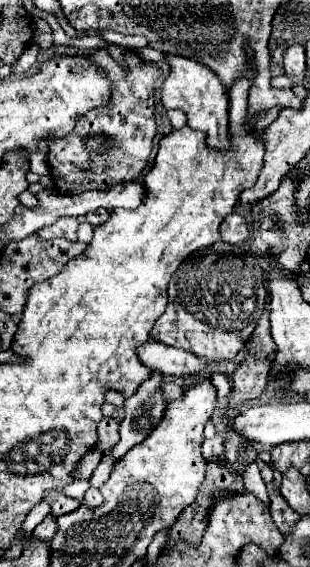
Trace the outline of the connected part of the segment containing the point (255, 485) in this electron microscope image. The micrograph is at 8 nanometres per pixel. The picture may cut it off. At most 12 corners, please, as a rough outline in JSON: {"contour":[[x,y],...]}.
{"contour":[[256,462],[240,472],[246,490],[268,502],[266,484]]}

